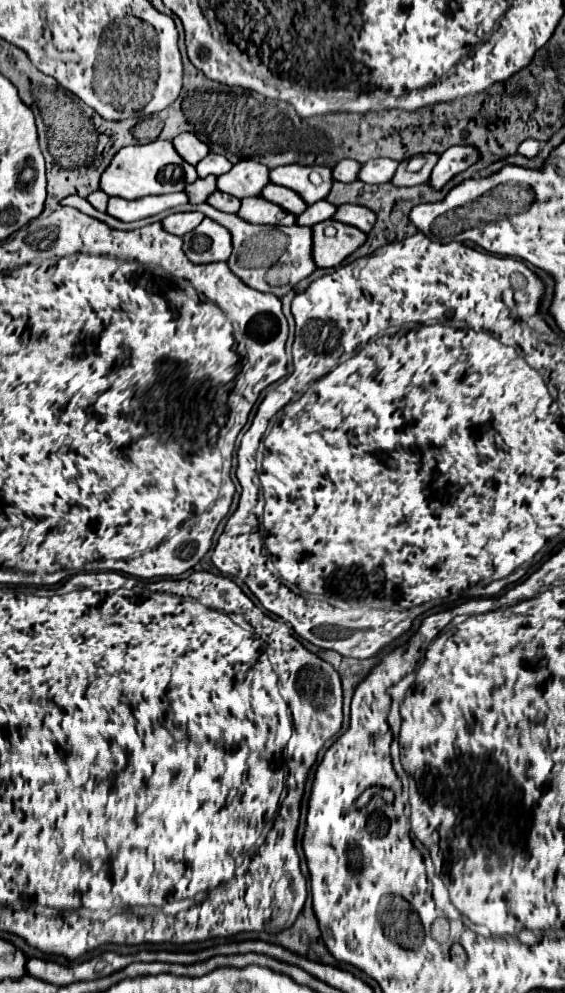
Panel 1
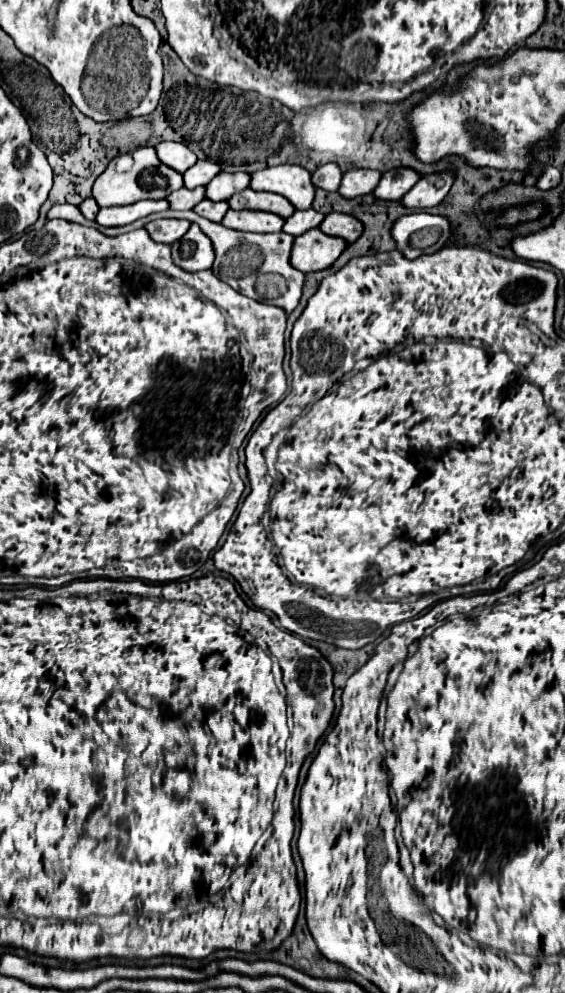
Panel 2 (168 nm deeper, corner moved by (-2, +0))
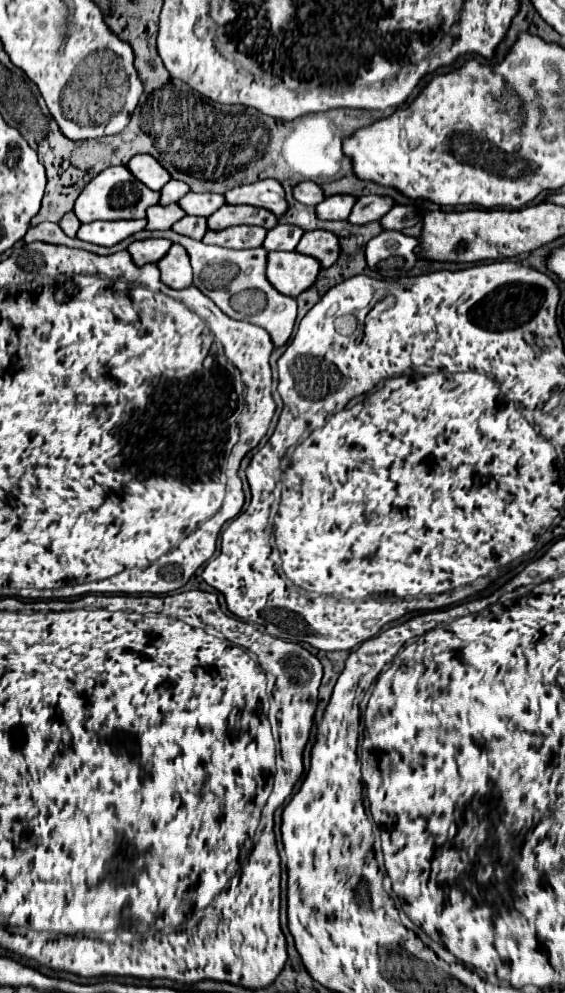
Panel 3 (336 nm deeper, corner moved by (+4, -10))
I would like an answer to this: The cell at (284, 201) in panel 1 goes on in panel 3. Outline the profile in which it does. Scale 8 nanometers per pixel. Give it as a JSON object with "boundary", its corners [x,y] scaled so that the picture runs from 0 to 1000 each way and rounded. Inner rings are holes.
{"boundary":[[[393,206],[365,223],[368,223],[368,231],[379,233],[404,231],[414,227],[460,227],[467,231],[481,231],[488,227],[488,217],[442,206]]]}

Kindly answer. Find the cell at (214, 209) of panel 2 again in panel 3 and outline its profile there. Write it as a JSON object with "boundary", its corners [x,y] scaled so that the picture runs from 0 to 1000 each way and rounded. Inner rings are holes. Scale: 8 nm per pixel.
{"boundary":[[[322,219],[315,225],[308,225],[304,229],[308,233],[315,233],[319,237],[340,239],[340,241],[358,241],[365,235],[365,221],[361,219]]]}

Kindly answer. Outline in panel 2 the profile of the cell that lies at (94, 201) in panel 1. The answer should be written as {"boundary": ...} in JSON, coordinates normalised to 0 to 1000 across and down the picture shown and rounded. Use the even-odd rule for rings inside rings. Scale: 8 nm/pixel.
{"boundary":[[[156,198],[156,200],[149,200],[149,202],[142,204],[142,212],[149,215],[152,221],[170,221],[170,215],[177,212],[177,208],[170,206],[170,200]]]}

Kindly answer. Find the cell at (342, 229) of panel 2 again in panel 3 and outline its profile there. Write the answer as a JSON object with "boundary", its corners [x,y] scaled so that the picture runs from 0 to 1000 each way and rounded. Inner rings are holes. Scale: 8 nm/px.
{"boundary":[[[545,233],[535,237],[524,253],[563,261],[566,269],[577,271],[595,265],[602,257],[602,247],[598,247],[598,239],[588,237],[584,233]]]}

